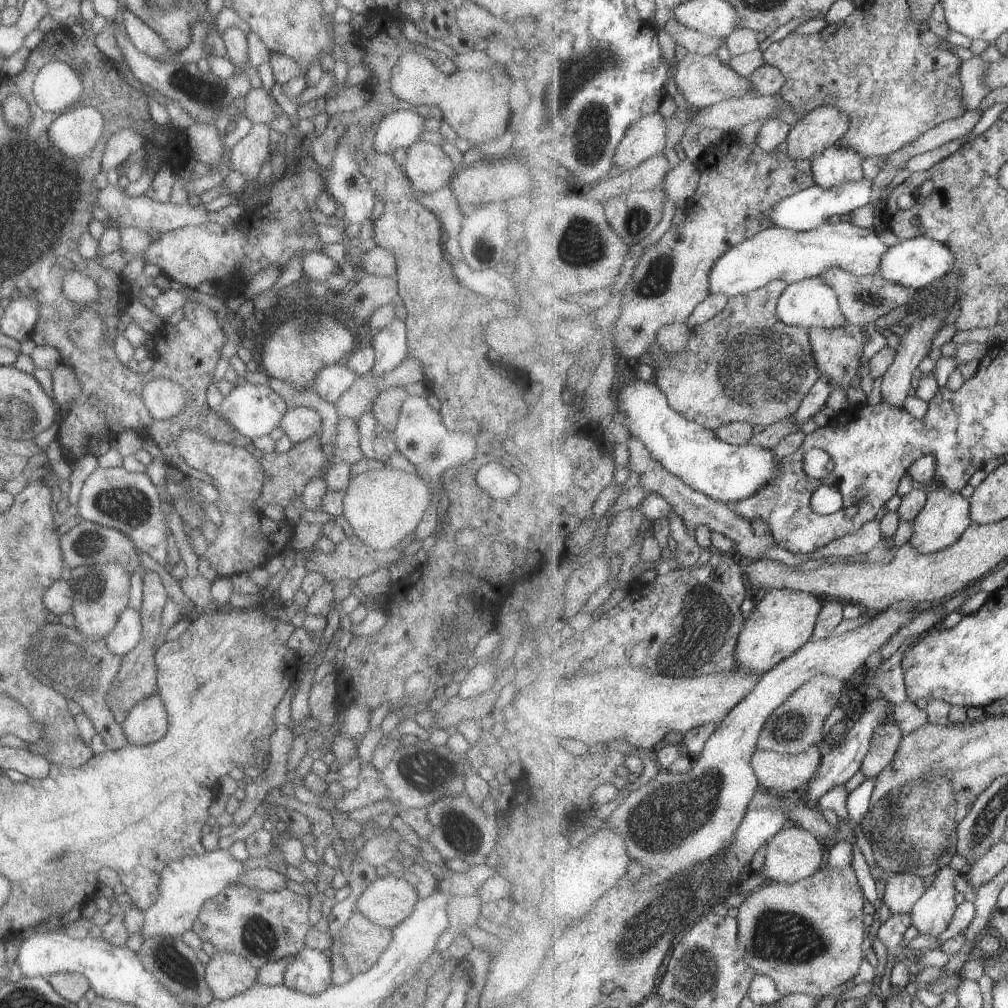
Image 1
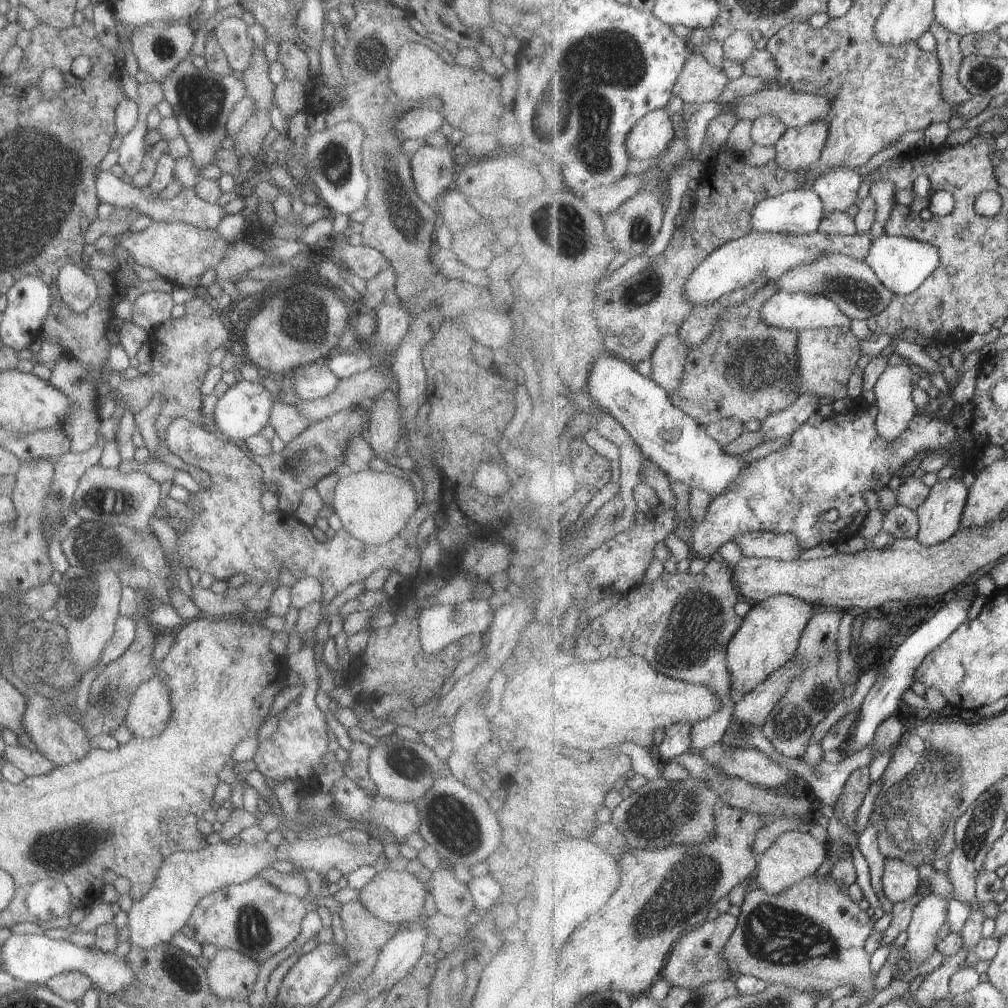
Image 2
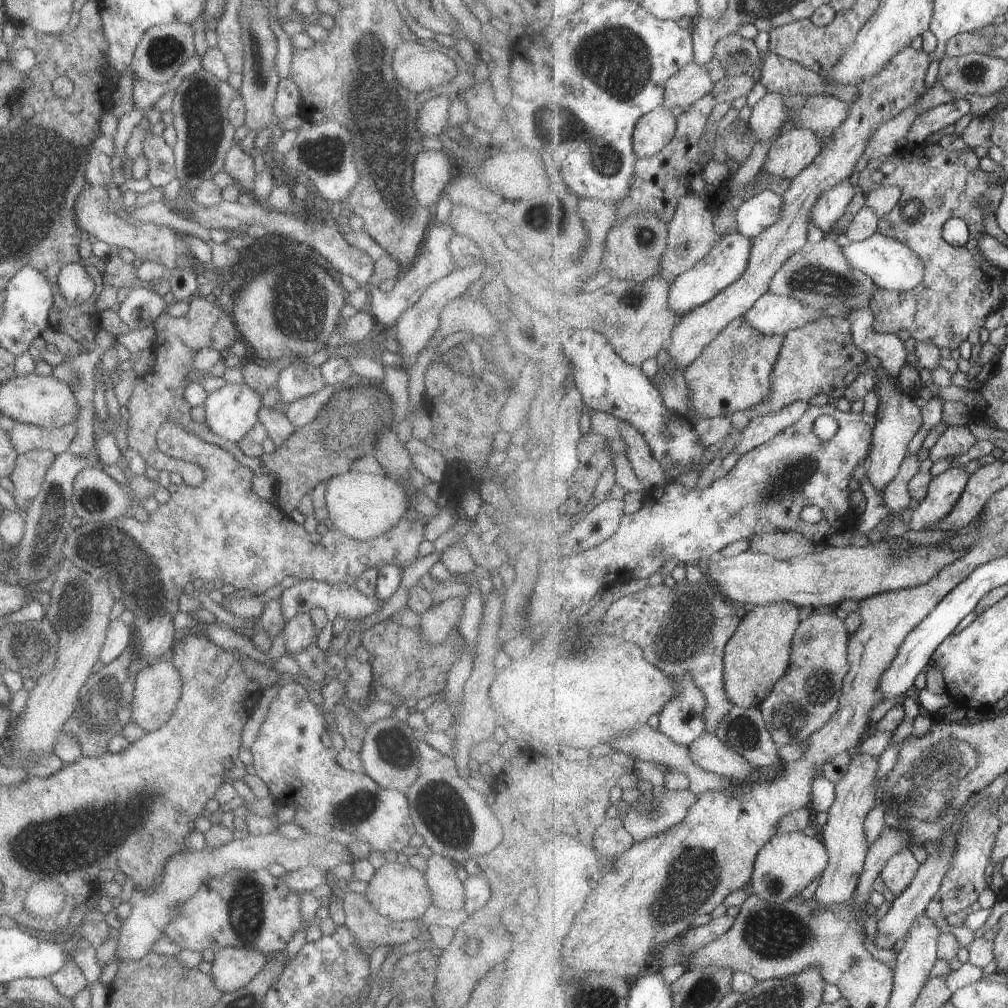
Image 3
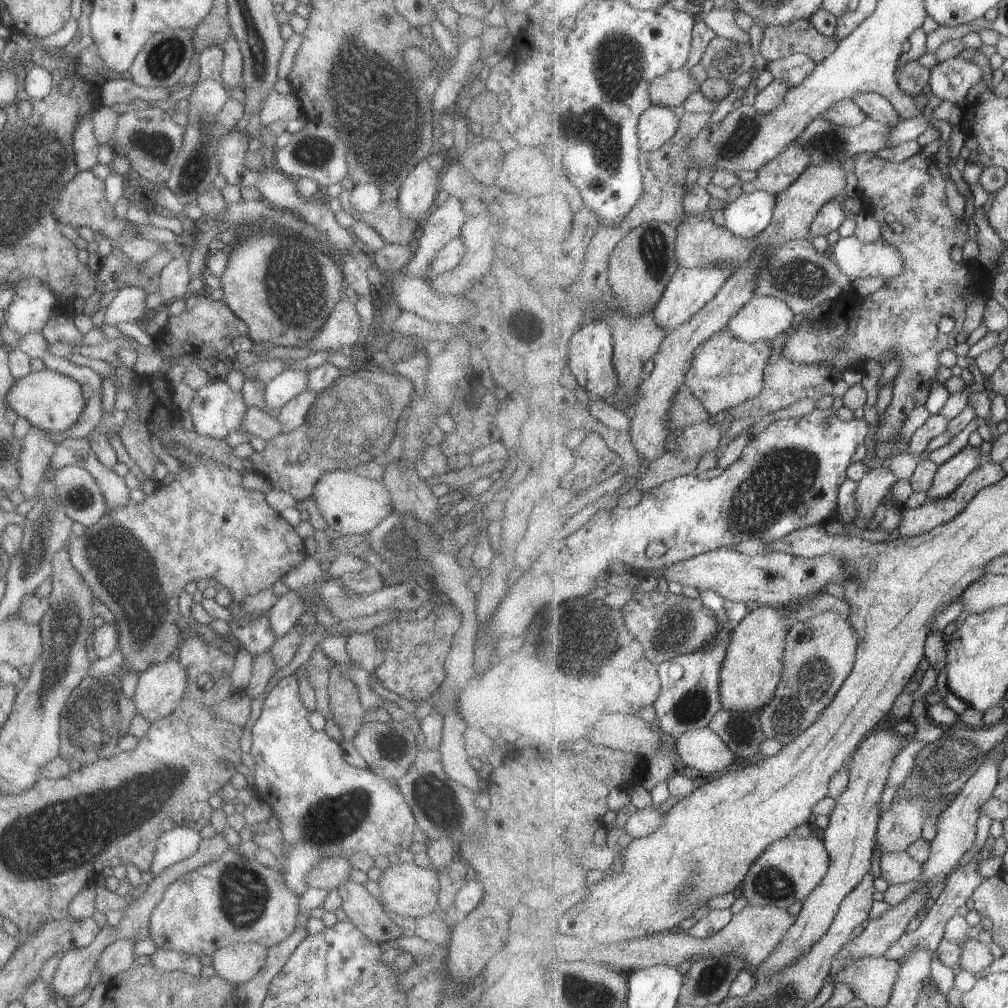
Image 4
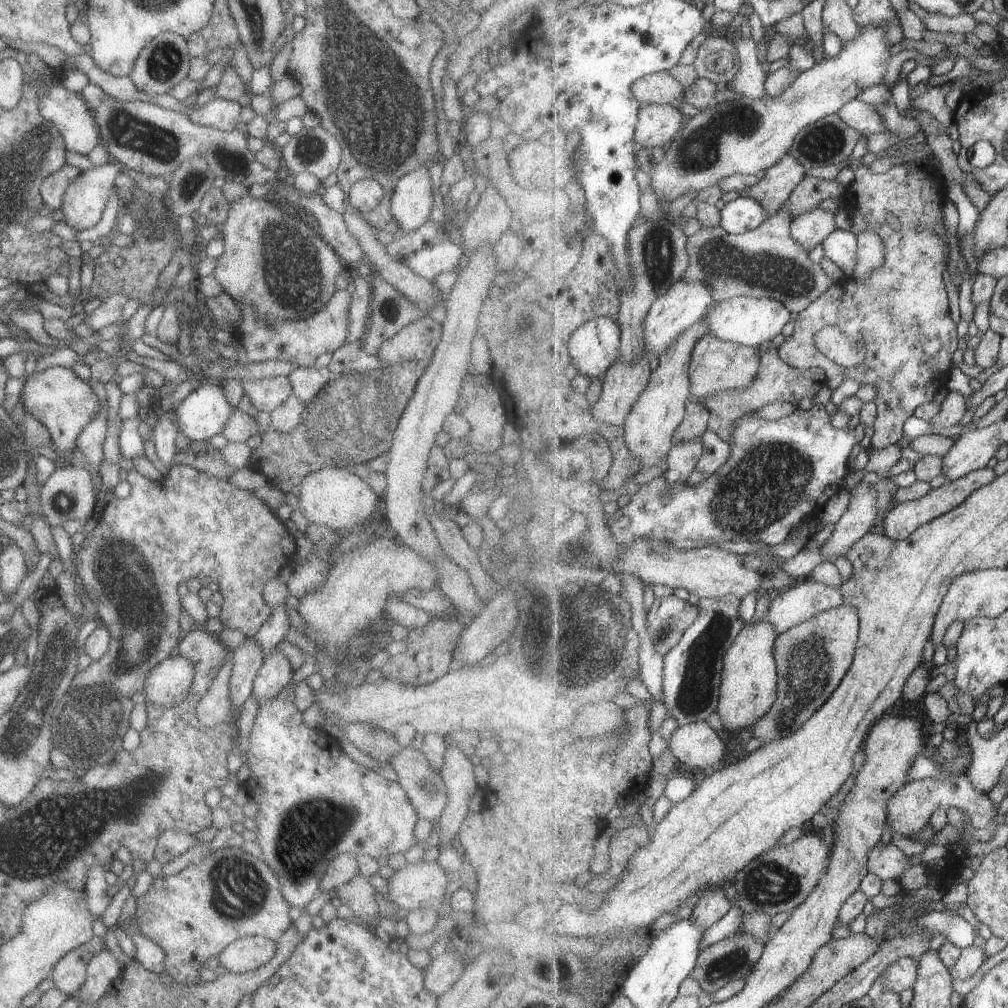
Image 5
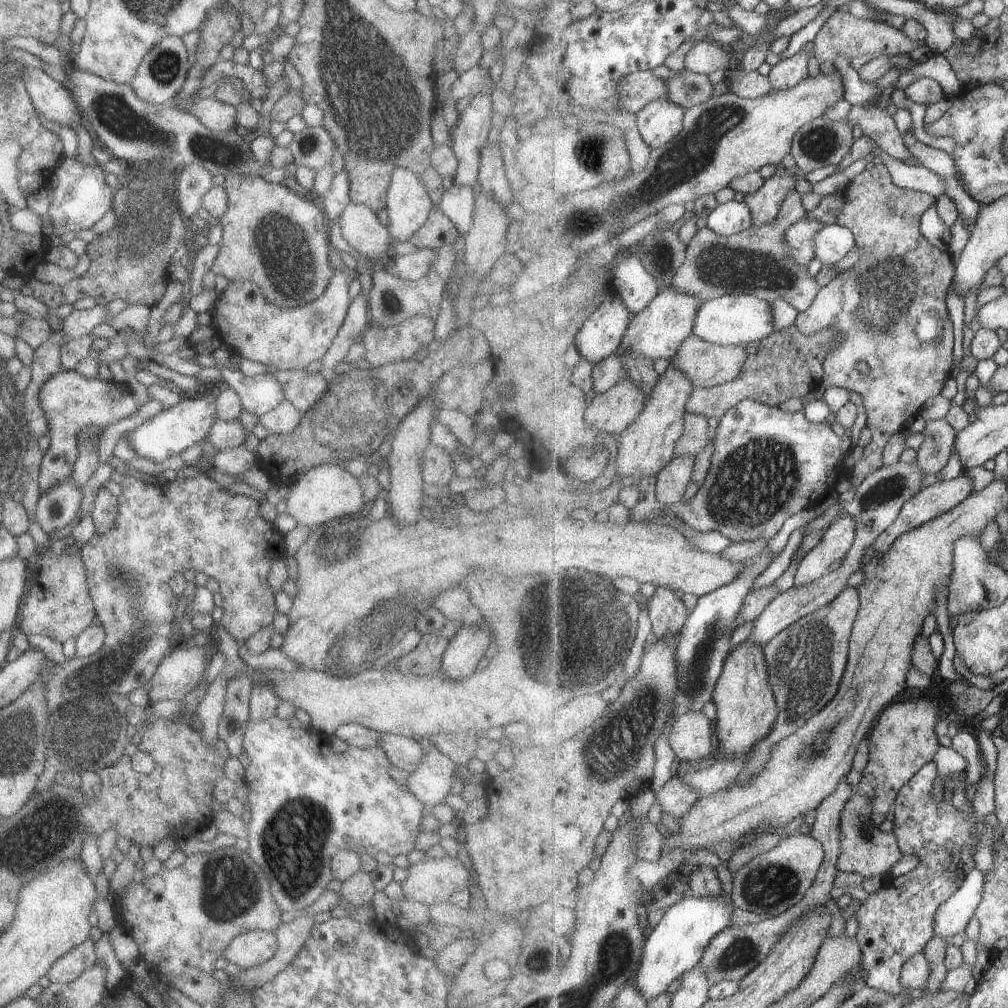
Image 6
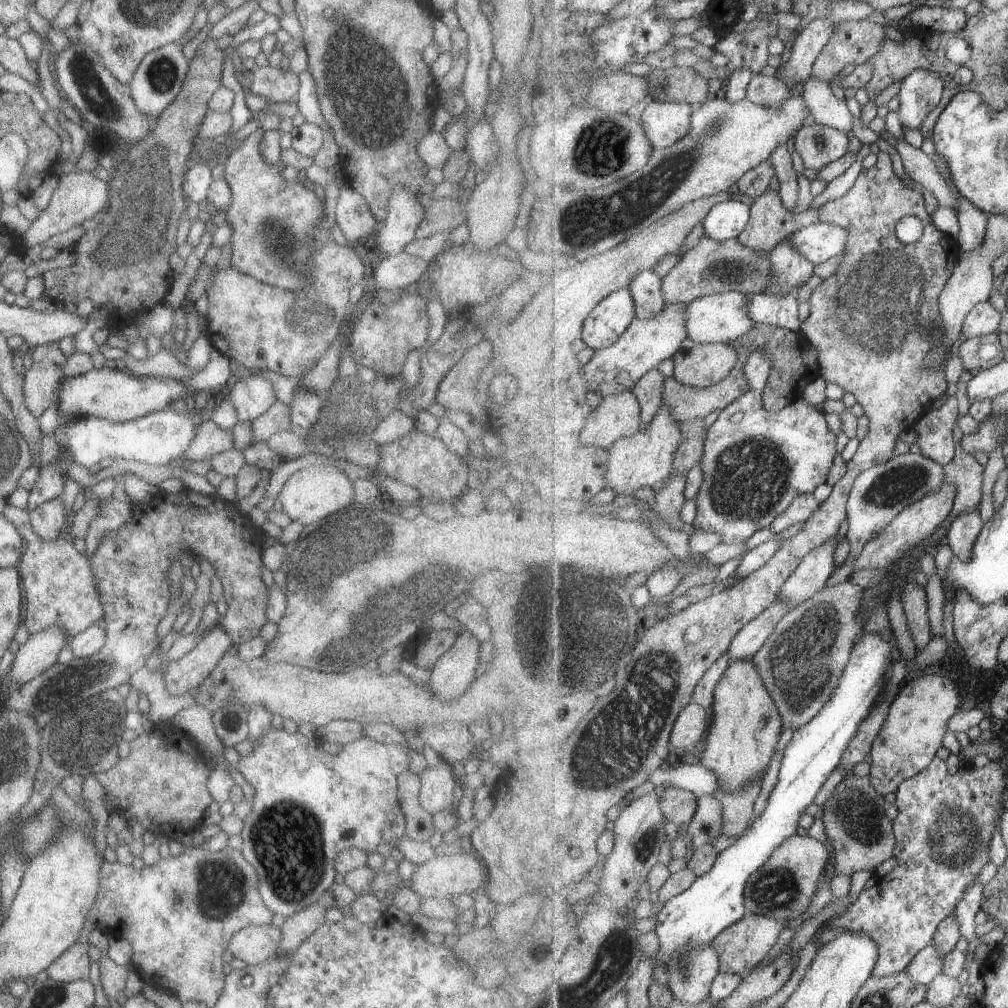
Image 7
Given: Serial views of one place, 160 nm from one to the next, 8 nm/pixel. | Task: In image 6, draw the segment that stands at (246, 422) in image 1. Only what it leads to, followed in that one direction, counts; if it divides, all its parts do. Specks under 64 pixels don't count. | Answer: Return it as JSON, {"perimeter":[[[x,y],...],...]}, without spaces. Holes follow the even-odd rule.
{"perimeter":[[[207,391],[201,398],[180,398],[177,404],[162,409],[133,430],[125,432],[123,436],[127,440],[127,446],[137,456],[157,464],[169,456],[178,455],[194,444],[200,444],[215,420],[214,399]]]}

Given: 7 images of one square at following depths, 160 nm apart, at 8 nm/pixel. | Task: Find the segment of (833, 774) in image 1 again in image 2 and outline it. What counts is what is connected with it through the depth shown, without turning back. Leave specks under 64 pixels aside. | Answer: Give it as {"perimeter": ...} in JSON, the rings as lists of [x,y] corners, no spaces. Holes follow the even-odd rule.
{"perimeter":[[[984,574],[975,579],[978,584],[978,594],[973,599],[959,599],[957,596],[941,607],[932,618],[922,621],[912,635],[909,635],[897,648],[896,652],[891,656],[889,662],[884,667],[883,673],[877,677],[875,684],[866,694],[859,712],[860,717],[854,726],[854,730],[850,732],[851,743],[849,745],[848,754],[844,757],[851,756],[861,752],[866,746],[872,744],[877,729],[888,718],[893,715],[899,715],[898,710],[901,706],[902,696],[905,691],[909,690],[914,682],[914,674],[917,667],[927,658],[927,655],[941,646],[952,634],[969,618],[969,606],[972,601],[980,594],[986,595],[988,598],[998,589],[996,582],[990,574]]]}

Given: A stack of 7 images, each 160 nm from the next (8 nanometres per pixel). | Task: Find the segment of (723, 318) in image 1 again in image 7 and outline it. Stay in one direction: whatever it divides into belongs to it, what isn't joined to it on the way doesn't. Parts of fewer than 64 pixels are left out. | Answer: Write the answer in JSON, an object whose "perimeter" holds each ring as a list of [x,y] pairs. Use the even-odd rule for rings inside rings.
{"perimeter":[[[689,337],[674,355],[674,378],[695,388],[709,388],[729,378],[738,362],[738,351],[728,344],[697,343]]]}

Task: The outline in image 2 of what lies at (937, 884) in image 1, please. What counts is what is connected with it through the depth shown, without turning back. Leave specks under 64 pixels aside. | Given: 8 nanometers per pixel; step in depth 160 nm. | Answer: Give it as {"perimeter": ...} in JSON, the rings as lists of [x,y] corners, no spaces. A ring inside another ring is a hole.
{"perimeter":[[[933,893],[922,898],[913,908],[911,921],[907,926],[907,960],[916,968],[925,962],[935,949],[935,938],[948,922],[949,901]]]}

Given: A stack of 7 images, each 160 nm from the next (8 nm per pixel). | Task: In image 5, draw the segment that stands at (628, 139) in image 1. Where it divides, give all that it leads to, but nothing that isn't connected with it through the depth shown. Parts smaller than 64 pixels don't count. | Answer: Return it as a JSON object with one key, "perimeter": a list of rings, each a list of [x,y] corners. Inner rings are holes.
{"perimeter":[[[643,105],[639,113],[636,142],[639,147],[671,143],[685,124],[686,116],[671,105]]]}

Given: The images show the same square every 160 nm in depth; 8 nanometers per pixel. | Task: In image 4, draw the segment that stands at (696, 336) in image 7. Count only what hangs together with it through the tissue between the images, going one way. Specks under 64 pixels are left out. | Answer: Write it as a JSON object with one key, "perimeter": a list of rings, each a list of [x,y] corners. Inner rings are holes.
{"perimeter":[[[757,296],[748,302],[728,324],[728,330],[739,341],[773,341],[793,326],[794,310],[783,300]]]}

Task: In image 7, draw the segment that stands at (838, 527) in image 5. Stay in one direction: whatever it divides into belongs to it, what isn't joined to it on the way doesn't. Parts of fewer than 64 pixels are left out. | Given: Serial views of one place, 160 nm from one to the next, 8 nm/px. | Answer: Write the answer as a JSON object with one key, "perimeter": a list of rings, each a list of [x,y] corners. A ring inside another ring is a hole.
{"perimeter":[[[836,537],[831,538],[829,542],[813,550],[798,570],[783,582],[778,601],[794,609],[824,588],[836,572],[835,552],[839,543]]]}

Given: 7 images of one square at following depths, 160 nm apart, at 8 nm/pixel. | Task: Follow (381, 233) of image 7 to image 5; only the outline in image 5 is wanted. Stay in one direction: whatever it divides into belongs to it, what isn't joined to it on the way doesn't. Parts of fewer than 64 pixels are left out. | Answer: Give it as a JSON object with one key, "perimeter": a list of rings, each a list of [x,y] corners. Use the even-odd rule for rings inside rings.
{"perimeter":[[[424,164],[401,175],[388,202],[389,212],[400,232],[415,230],[433,217],[435,205],[432,200],[431,183]]]}

